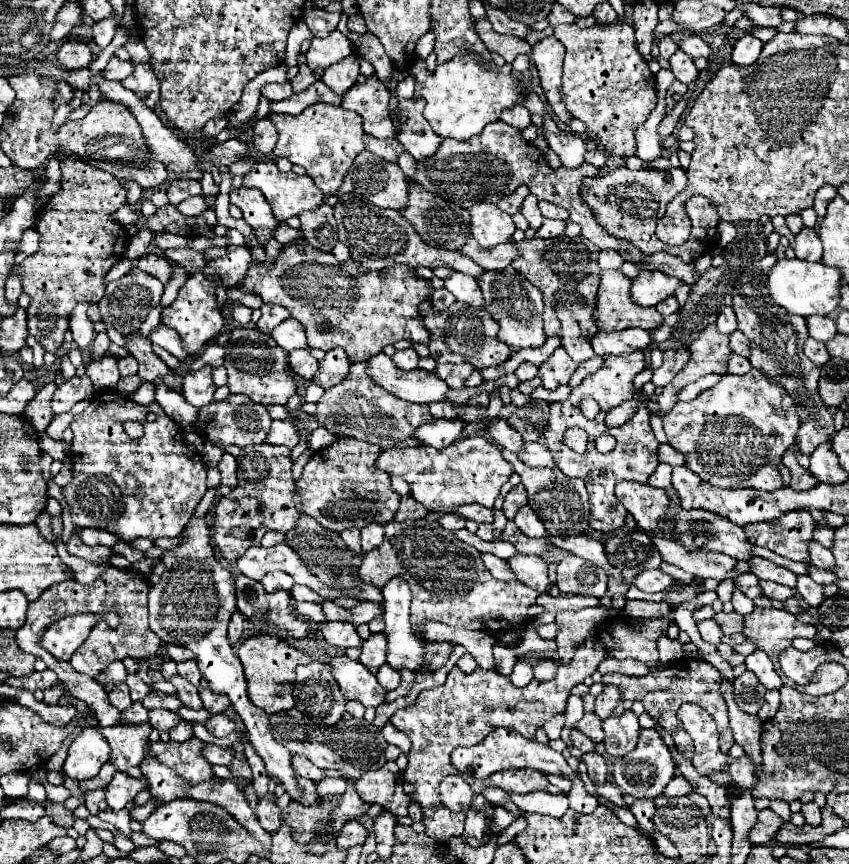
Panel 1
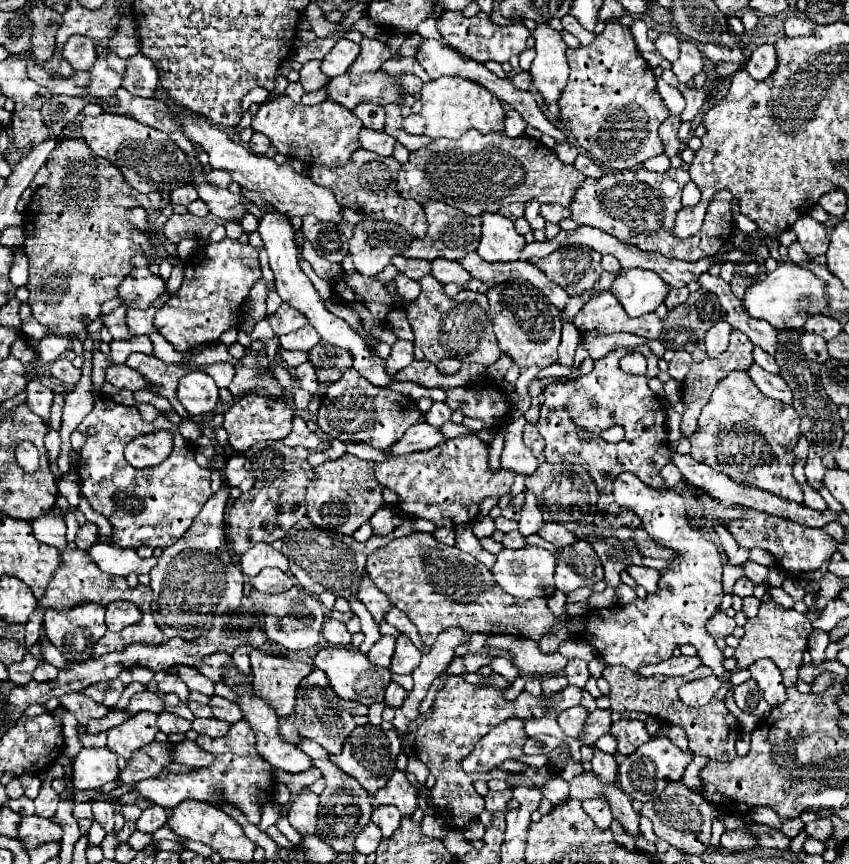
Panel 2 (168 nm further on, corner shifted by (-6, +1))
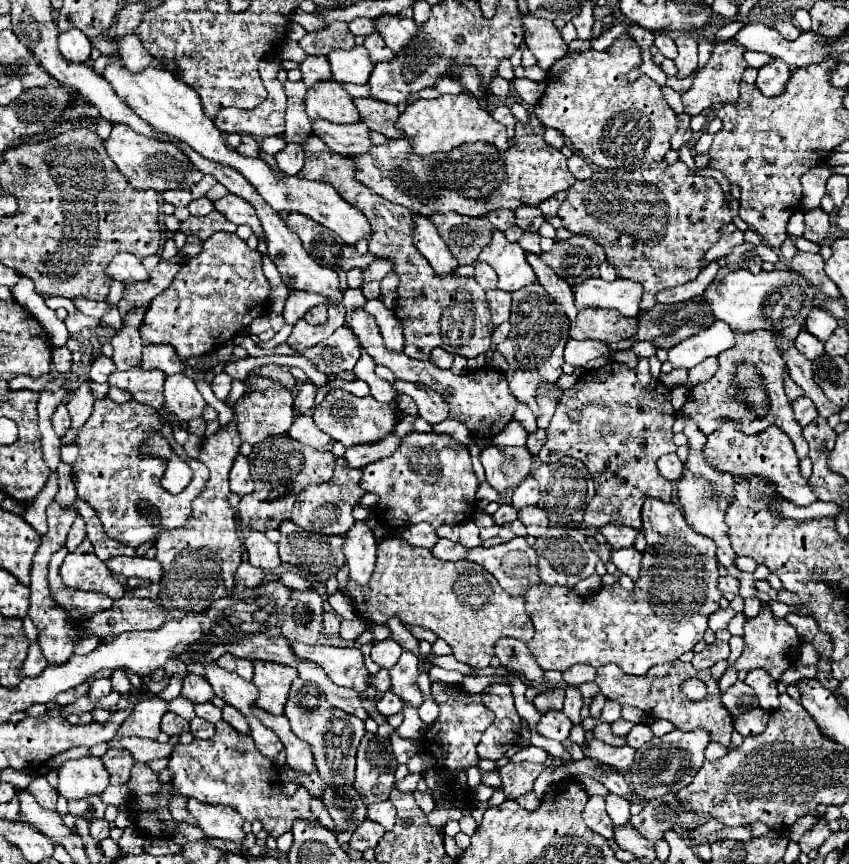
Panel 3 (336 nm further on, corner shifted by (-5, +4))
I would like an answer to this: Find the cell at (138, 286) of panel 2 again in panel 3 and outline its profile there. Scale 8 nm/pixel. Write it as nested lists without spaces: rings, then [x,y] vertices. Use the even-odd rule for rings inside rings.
[[[125,252],[117,254],[109,262],[109,266],[105,268],[104,272],[109,278],[113,278],[115,282],[124,284],[131,283],[131,280],[135,280],[135,282],[145,280],[145,276],[147,276],[147,270],[139,262],[139,258],[133,256],[133,254],[125,254]]]

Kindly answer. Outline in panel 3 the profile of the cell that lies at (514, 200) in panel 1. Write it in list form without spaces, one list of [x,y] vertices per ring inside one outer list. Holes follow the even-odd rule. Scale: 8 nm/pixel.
[[[499,208],[499,210],[493,210],[487,214],[487,220],[491,222],[491,226],[495,230],[501,230],[505,232],[507,228],[511,228],[515,224],[515,218],[513,218],[513,210],[505,210],[505,208]]]

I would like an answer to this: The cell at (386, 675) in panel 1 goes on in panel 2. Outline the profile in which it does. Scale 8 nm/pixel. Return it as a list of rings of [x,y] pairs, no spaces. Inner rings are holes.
[[[392,681],[392,683],[386,687],[386,705],[398,707],[398,705],[402,705],[404,697],[406,697],[406,689],[402,689],[398,683]]]

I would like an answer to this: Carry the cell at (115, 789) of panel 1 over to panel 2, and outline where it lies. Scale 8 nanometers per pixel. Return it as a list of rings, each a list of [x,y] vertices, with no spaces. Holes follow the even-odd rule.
[[[246,719],[236,721],[230,731],[224,737],[218,739],[210,739],[206,735],[198,735],[196,743],[204,749],[216,755],[216,761],[208,767],[202,767],[198,773],[194,775],[166,775],[162,779],[146,779],[146,781],[138,781],[134,785],[132,791],[140,793],[142,797],[150,799],[152,803],[158,803],[166,809],[178,805],[184,799],[196,799],[196,801],[206,801],[212,803],[212,793],[218,789],[222,791],[224,801],[236,805],[250,823],[258,825],[260,823],[260,813],[262,813],[262,805],[270,799],[272,795],[272,767],[266,765],[266,761],[262,761],[262,757],[258,757],[258,751],[254,749],[254,731],[250,729],[250,725],[246,725]]]

